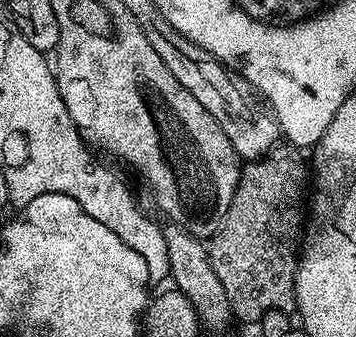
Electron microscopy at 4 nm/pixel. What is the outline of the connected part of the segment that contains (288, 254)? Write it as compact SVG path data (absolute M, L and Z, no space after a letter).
M289 142L279 143L267 156L249 161L243 167L232 206L222 220L221 226L208 240L210 265L228 294L230 310L235 321L261 321L268 310L280 310L293 313L294 283L298 273L300 255L300 233L304 228L304 208L302 212L302 195L308 192L308 164L302 161L303 153Z

